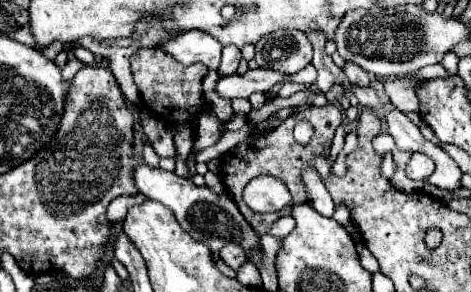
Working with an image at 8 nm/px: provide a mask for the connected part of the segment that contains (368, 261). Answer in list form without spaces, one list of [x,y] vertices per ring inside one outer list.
[[[359,241],[357,243],[357,253],[359,253],[359,261],[361,261],[361,265],[369,271],[369,273],[375,273],[375,271],[379,271],[379,265],[377,265],[377,259],[369,253],[369,249]]]

